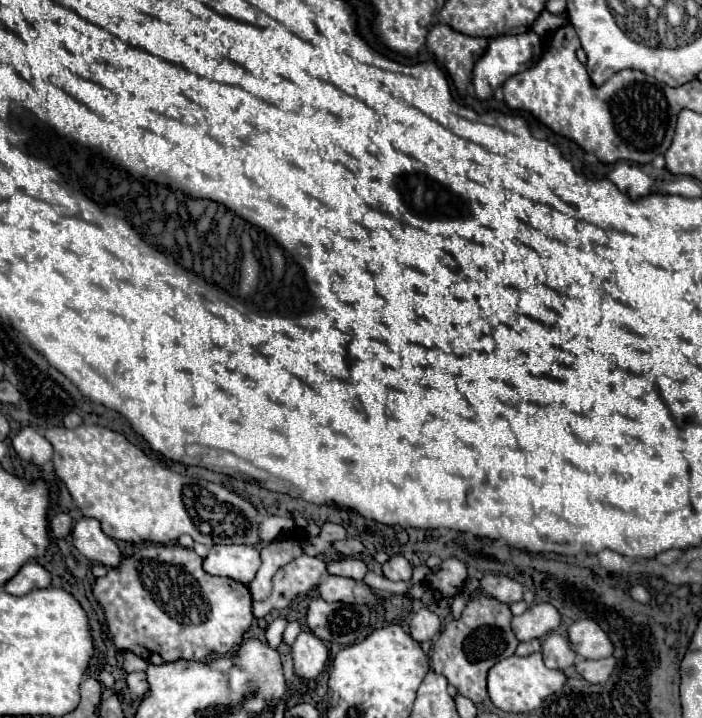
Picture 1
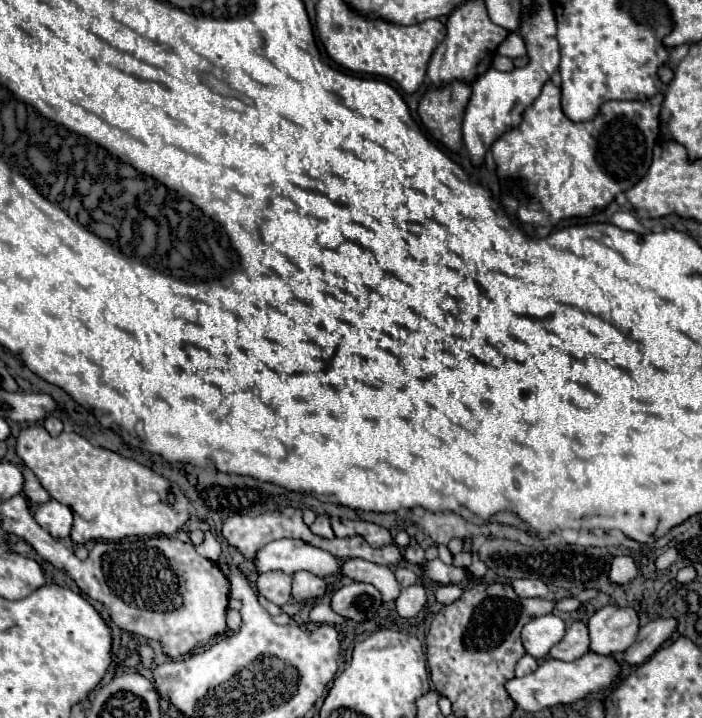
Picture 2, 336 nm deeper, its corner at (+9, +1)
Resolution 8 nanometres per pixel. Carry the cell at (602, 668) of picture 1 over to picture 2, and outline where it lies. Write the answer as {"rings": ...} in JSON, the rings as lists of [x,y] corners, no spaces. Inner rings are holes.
{"rings":[[[674,618],[648,622],[646,626],[640,628],[636,642],[622,654],[622,662],[630,664],[630,666],[640,666],[670,638],[674,628],[676,628]]]}

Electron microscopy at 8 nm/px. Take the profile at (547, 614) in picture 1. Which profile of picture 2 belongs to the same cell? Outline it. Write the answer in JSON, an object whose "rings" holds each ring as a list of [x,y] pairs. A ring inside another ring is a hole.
{"rings":[[[544,614],[538,618],[532,618],[522,628],[522,644],[528,654],[532,654],[536,660],[542,660],[548,656],[548,650],[560,642],[564,636],[564,622],[558,614]]]}

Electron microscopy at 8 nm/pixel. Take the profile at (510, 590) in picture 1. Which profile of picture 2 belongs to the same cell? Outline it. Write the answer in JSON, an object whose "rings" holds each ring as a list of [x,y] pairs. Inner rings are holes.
{"rings":[[[522,578],[522,580],[512,580],[512,588],[518,596],[522,598],[544,598],[548,594],[548,588],[544,582],[540,580],[530,580],[530,578]]]}

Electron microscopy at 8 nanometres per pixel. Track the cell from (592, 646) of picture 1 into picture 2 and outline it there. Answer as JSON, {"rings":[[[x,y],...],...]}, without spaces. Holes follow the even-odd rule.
{"rings":[[[604,606],[588,620],[590,650],[602,656],[630,648],[638,634],[638,614],[632,608]]]}

